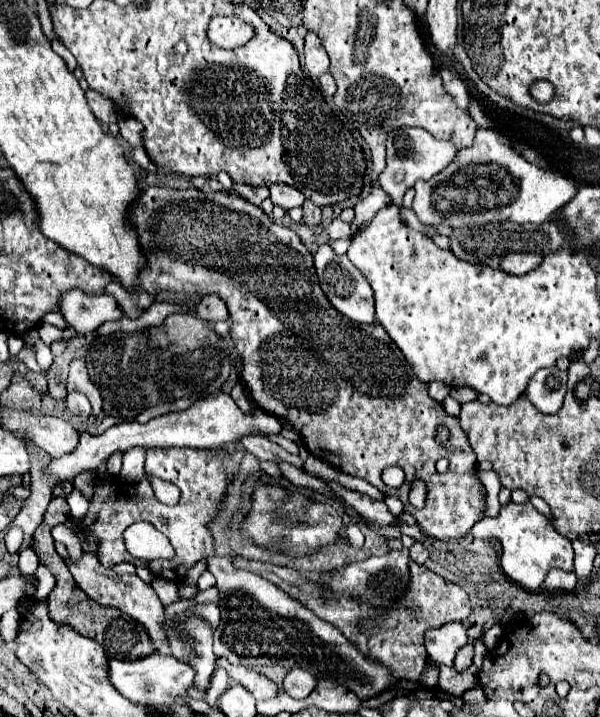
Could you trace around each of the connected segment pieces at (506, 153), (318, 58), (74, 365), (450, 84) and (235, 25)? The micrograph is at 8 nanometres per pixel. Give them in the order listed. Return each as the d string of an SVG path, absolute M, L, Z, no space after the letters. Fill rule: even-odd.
M479 129L473 147L457 151L453 163L441 173L427 181L417 181L415 191L411 209L421 223L465 227L489 221L543 223L565 207L577 195L579 187L573 179L557 171L531 165L493 131Z
M307 33L305 37L305 69L315 77L327 73L329 69L329 55L323 49L317 33Z
M73 359L69 365L69 377L67 377L66 388L69 393L71 391L79 391L83 393L93 409L93 415L101 413L101 393L97 389L97 385L89 379L87 367L83 359Z
M443 69L443 71L441 71L441 77L443 77L445 89L451 93L451 97L455 99L455 103L457 103L461 109L467 109L469 93L467 93L465 81L463 81L455 71L449 71L449 69Z
M213 17L207 27L207 37L221 49L237 49L253 37L253 27L237 17Z

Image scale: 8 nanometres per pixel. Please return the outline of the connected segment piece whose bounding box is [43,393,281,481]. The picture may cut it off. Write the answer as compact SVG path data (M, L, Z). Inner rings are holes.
M219 393L219 395L211 395L207 399L195 401L187 411L173 411L173 413L161 415L157 419L151 419L145 425L121 423L121 425L109 427L103 435L83 433L77 449L73 453L67 453L67 455L47 463L43 473L51 475L57 481L67 481L67 479L75 479L79 473L97 471L97 467L101 463L105 463L109 455L117 453L117 451L125 453L127 449L137 447L137 445L143 449L167 449L167 447L219 449L223 445L237 443L247 435L279 435L279 433L281 433L281 419L277 415L271 415L257 405L253 405L251 413L243 413L229 393Z

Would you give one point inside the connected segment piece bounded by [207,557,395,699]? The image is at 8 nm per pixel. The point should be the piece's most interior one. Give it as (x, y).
(260, 625)

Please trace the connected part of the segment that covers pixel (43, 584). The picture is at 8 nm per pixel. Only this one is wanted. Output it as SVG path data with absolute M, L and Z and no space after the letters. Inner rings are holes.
M41 563L39 569L37 569L37 577L39 577L39 589L37 589L35 599L45 599L45 595L47 595L49 591L53 591L53 583L55 583L55 579L53 579L51 571L49 571L43 563Z

